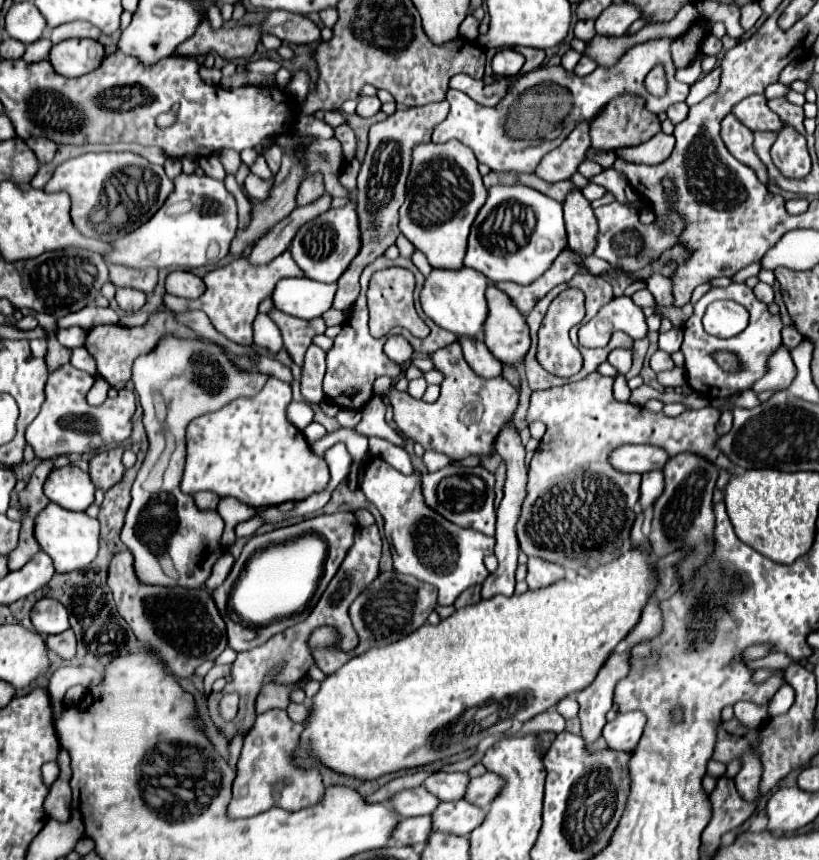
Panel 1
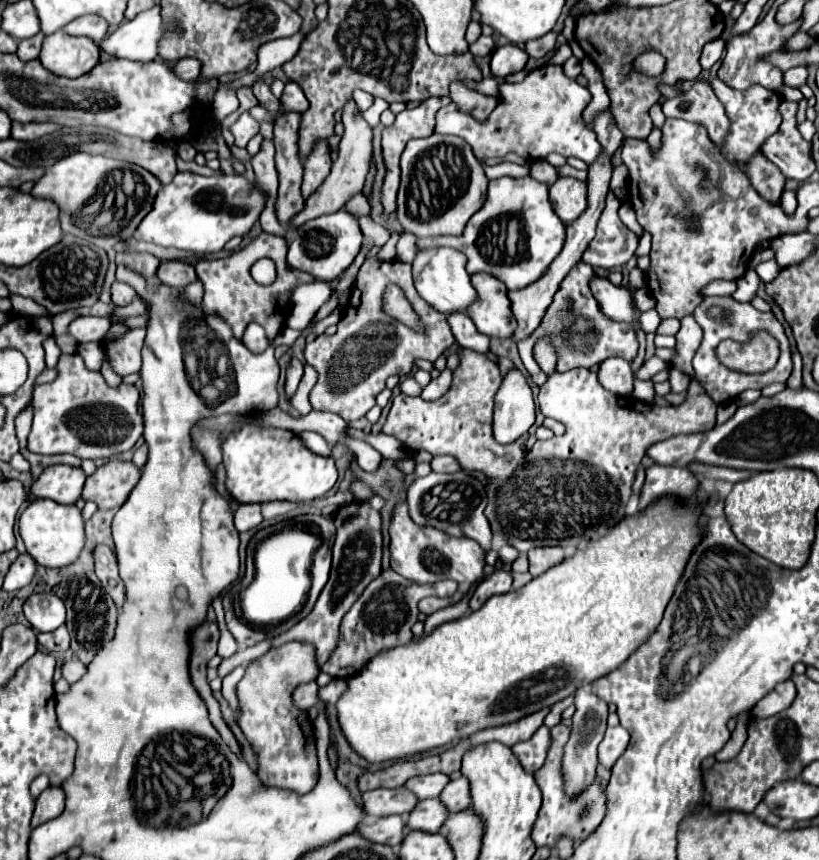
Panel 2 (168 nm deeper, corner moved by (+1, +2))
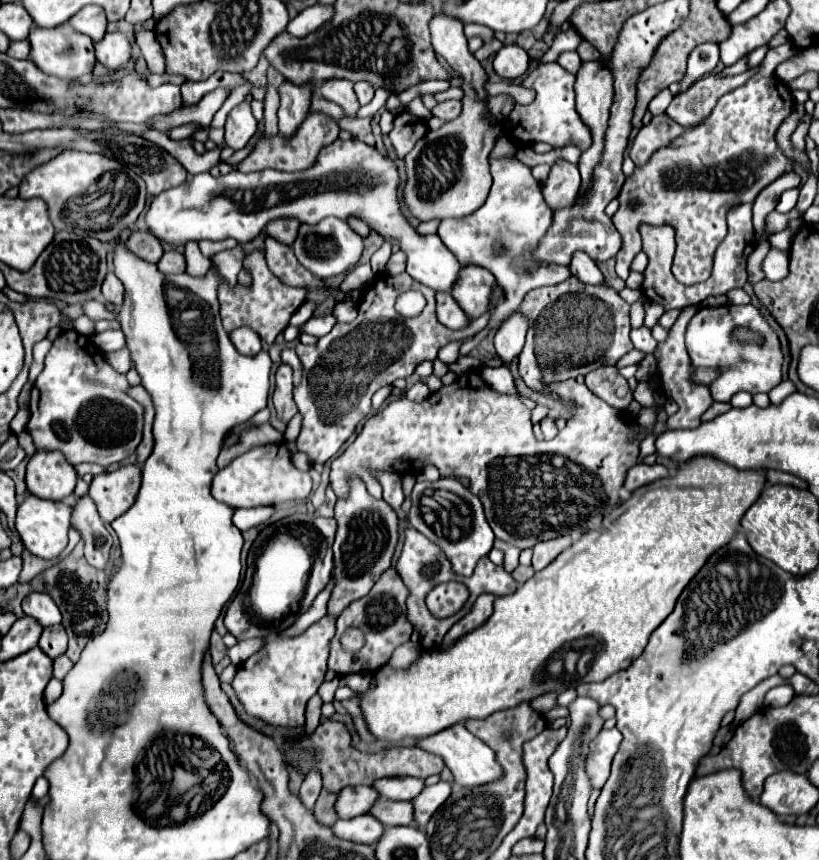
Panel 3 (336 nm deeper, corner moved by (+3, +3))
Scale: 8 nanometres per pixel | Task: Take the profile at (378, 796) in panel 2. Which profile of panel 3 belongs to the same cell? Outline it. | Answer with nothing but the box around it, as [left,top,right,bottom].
[336,786,378,818]

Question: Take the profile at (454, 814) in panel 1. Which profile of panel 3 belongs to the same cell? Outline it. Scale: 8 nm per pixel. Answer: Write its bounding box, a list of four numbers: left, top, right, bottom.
[370,798,412,826]

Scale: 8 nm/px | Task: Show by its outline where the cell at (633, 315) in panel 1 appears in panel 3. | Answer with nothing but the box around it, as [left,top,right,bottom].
[570,252,604,284]

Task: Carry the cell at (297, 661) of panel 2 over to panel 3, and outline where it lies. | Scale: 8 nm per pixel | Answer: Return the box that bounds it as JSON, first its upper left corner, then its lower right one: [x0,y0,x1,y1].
[232,616,336,726]

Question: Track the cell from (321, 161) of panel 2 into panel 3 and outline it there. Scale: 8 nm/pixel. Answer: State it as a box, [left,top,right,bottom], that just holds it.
[238,112,340,172]

